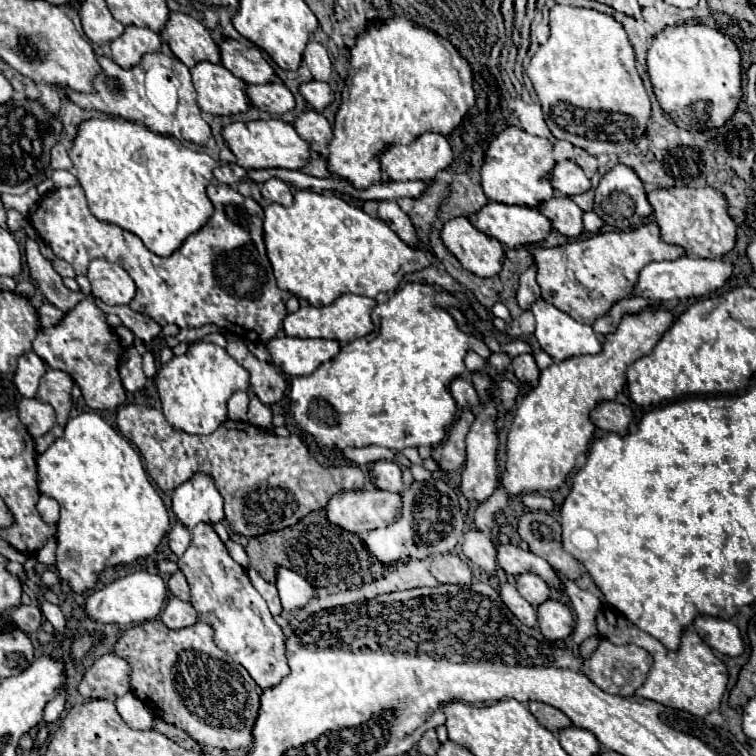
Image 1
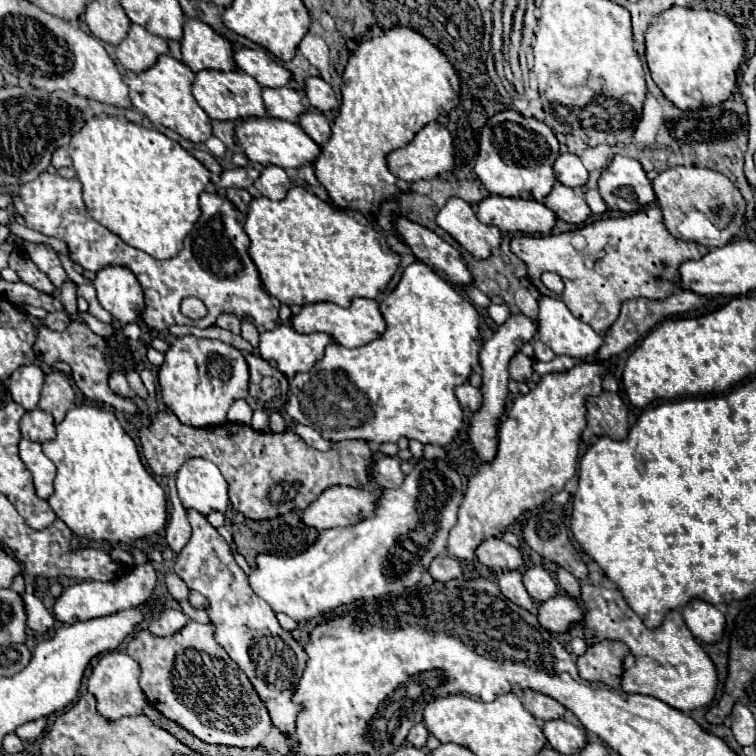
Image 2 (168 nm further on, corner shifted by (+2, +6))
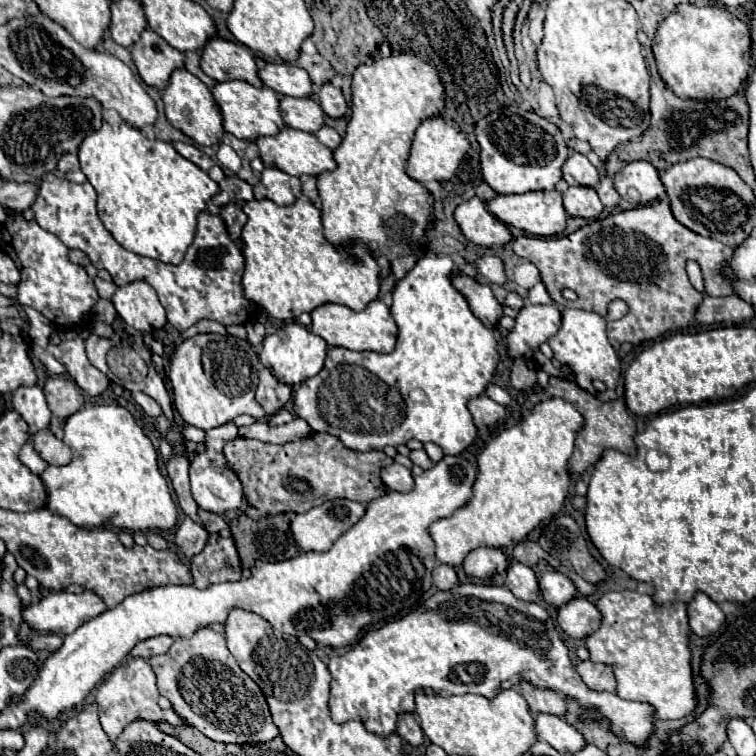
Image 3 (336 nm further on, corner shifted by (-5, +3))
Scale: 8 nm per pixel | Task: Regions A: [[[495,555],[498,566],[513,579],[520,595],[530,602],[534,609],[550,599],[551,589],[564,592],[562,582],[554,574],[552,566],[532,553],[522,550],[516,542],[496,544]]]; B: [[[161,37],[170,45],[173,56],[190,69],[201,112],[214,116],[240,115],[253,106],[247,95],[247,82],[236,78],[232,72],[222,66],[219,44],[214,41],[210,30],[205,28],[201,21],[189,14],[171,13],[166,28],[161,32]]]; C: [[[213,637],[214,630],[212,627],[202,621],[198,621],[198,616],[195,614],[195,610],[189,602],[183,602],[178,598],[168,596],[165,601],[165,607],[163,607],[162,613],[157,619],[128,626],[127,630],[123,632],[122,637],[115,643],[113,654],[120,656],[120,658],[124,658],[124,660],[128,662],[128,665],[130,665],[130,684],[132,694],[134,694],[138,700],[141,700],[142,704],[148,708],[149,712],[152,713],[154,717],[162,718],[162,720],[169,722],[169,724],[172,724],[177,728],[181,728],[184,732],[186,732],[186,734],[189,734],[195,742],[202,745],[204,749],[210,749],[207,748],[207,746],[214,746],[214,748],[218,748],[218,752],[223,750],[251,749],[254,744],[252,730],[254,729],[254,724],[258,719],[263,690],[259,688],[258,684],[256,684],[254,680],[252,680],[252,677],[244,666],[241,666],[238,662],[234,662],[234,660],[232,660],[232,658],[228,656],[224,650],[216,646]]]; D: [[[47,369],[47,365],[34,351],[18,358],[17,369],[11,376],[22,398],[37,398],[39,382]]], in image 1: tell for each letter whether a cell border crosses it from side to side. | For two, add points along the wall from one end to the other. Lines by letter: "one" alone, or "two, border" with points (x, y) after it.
A: two, border (513, 579), (520, 573), (531, 572), (538, 575), (551, 588)
B: two, border (220, 63), (200, 61), (191, 69)
C: two, border (158, 617), (169, 629), (180, 629), (197, 621)
D: one

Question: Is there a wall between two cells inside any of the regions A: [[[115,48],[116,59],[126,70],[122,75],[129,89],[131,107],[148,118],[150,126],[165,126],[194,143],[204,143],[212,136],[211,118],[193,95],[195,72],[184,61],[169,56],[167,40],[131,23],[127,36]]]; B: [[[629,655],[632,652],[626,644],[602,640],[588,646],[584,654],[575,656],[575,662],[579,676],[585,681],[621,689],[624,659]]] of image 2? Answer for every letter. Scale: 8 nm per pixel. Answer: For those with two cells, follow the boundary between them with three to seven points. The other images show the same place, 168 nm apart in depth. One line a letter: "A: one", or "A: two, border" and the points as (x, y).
A: two, border (167, 53), (162, 53), (146, 69), (136, 72), (126, 71)
B: one

